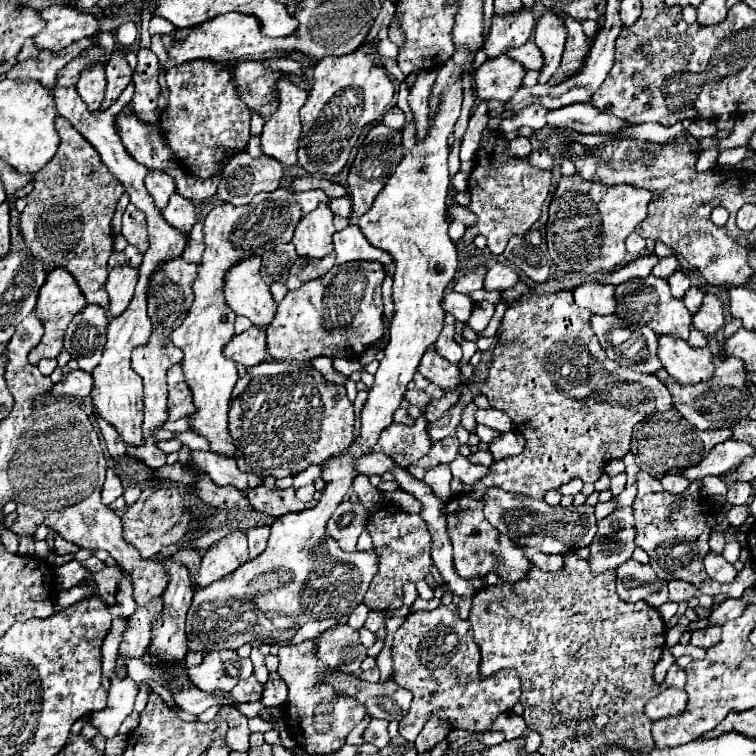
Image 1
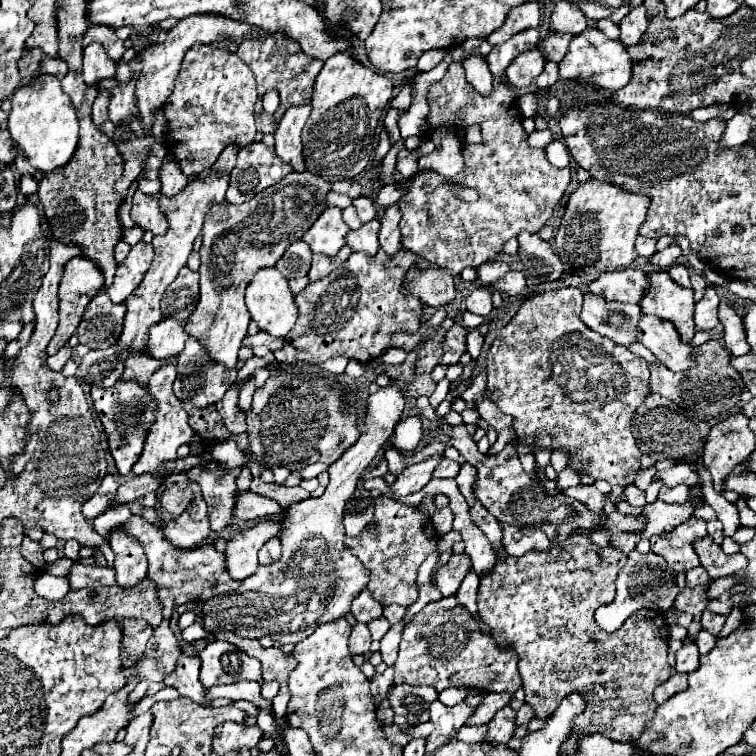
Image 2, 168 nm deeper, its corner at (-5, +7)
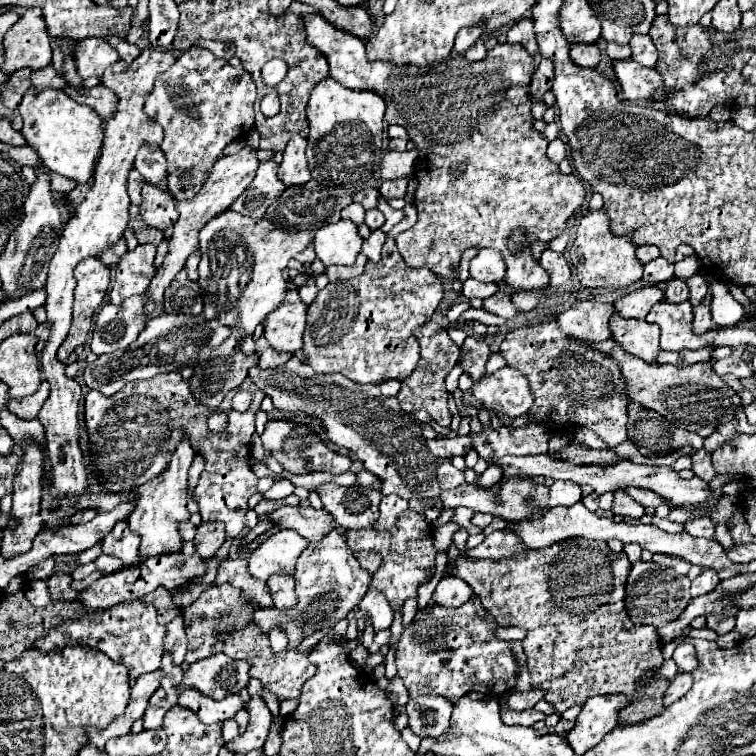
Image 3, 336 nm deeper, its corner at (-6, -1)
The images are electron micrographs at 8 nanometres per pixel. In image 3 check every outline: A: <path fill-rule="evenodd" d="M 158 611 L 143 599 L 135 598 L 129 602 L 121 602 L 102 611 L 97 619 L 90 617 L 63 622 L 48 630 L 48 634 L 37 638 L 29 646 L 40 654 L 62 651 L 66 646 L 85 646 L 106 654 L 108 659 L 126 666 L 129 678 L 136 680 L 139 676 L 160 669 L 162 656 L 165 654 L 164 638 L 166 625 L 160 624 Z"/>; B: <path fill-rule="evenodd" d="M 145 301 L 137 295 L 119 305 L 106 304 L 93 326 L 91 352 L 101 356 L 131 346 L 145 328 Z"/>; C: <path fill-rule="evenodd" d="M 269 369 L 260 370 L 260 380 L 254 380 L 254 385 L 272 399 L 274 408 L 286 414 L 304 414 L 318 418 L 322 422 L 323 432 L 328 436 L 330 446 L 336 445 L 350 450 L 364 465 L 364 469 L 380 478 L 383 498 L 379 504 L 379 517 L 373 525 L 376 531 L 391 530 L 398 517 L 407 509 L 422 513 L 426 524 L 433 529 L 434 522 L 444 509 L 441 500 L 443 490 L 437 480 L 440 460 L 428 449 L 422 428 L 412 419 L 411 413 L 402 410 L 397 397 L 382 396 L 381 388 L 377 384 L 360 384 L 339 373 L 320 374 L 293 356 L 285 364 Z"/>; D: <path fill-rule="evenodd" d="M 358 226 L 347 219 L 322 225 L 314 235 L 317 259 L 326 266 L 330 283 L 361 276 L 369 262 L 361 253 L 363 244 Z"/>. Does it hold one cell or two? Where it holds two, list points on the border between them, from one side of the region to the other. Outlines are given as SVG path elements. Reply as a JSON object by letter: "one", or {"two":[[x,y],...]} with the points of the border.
{"A":"one","B":"one","C":{"two":[[383,496],[396,493],[407,502],[409,508]]},"D":{"two":[[361,253],[350,265],[332,264],[327,267]]}}

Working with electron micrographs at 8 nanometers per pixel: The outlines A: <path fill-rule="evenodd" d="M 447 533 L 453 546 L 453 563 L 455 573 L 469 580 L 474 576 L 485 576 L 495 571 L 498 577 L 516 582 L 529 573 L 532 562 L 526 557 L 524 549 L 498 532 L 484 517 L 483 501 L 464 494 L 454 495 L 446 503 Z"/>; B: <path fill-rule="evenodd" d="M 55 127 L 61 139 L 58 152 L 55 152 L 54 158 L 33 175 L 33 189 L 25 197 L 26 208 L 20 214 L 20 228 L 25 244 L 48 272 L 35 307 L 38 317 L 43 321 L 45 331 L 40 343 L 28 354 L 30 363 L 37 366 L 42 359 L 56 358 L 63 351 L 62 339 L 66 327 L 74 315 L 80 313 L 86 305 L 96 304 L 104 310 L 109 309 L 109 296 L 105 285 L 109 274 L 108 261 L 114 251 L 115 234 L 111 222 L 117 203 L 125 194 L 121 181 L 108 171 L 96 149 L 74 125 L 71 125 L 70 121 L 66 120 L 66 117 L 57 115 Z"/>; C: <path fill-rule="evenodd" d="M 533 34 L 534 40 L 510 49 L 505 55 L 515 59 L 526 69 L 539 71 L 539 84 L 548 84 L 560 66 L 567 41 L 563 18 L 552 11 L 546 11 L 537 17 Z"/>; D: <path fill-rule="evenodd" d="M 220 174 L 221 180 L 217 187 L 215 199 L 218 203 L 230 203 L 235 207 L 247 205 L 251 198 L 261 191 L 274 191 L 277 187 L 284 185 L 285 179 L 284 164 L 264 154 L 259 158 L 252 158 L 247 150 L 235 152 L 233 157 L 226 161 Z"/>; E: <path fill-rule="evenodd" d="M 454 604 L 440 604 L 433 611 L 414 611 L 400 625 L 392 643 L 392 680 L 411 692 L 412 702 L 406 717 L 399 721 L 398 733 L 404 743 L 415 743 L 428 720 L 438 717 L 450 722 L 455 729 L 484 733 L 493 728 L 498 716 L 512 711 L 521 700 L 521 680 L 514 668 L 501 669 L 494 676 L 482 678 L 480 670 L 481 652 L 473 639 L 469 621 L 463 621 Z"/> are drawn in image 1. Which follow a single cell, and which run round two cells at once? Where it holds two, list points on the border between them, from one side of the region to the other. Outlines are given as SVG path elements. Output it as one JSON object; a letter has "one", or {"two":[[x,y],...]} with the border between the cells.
{"A":"one","B":{"two":[[48,272],[56,267],[65,269],[77,282],[83,297],[89,303]]},"C":{"two":[[534,39],[534,44],[541,51],[544,61],[542,67],[538,70]]},"D":"one","E":"one"}

